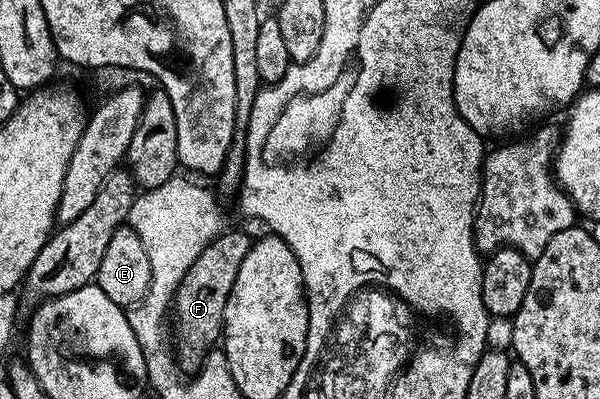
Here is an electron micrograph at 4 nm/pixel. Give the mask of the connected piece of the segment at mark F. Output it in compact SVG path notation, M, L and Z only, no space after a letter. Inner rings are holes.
M222 230L205 246L203 253L195 257L195 265L187 269L179 289L173 295L171 331L175 336L178 364L186 372L200 371L206 355L214 350L216 343L213 342L222 338L227 297L231 297L231 285L235 285L235 277L239 277L239 265L243 265L243 257L247 257L253 245L254 240L249 239L245 231Z

